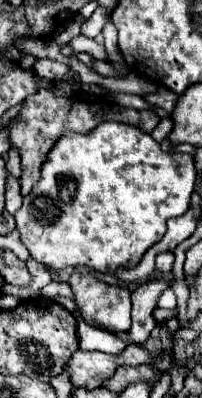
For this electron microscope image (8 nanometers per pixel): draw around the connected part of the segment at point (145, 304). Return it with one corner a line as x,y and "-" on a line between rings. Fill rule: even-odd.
152,280
148,284
138,286
132,292
132,326
128,330
130,342
134,344
144,344
156,326
156,320
152,318
152,310
156,308
158,296
166,290
168,286
164,282

